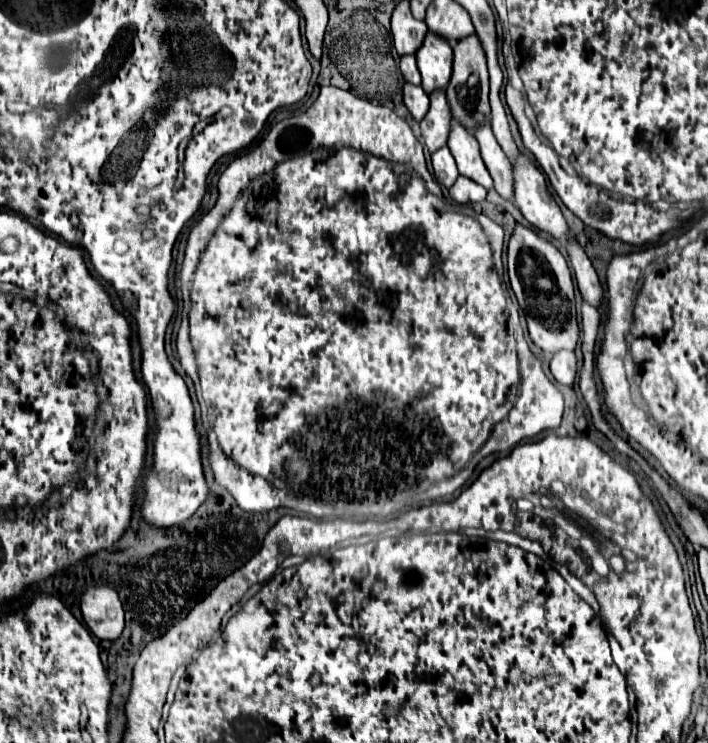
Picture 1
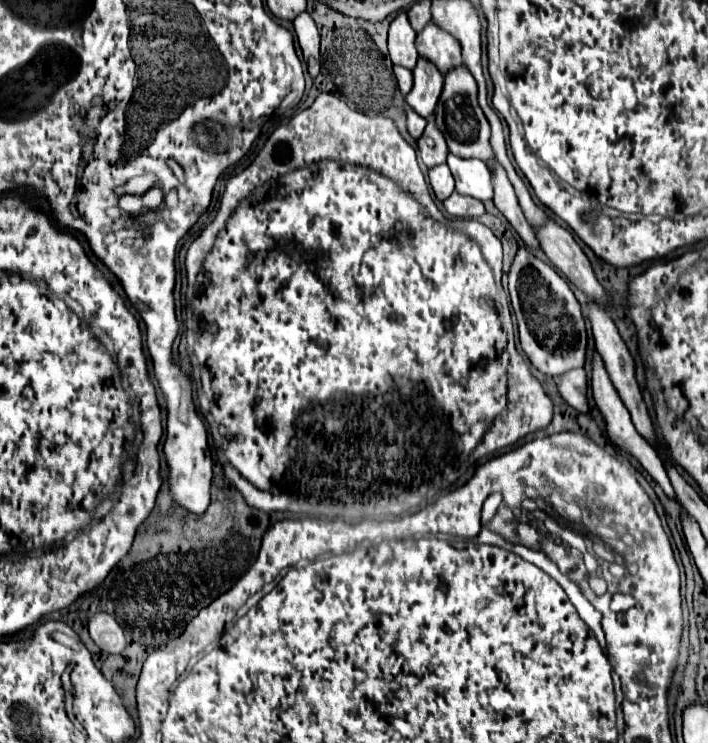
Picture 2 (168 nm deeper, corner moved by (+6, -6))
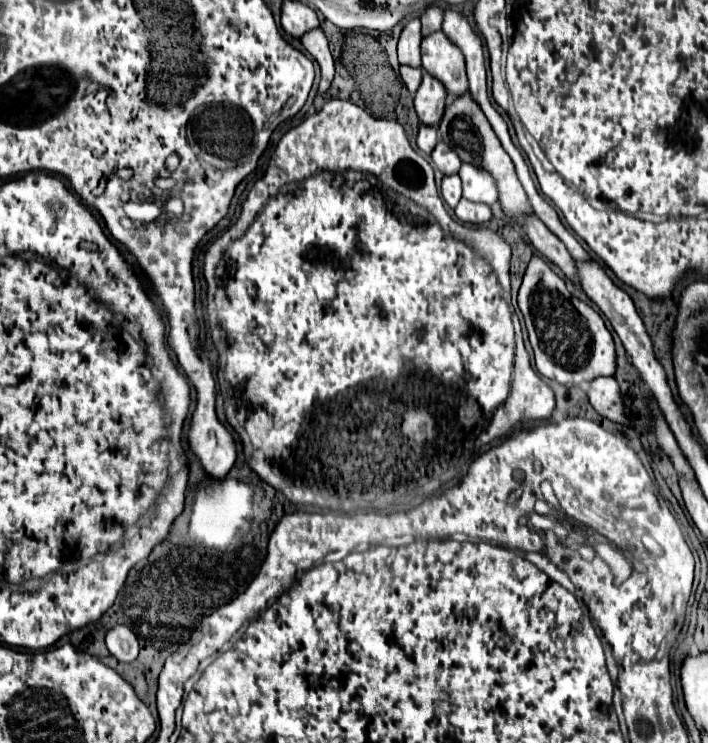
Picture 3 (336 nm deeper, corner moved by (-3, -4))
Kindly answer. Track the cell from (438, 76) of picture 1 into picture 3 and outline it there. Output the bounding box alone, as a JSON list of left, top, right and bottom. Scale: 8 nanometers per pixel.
[414,72,446,126]

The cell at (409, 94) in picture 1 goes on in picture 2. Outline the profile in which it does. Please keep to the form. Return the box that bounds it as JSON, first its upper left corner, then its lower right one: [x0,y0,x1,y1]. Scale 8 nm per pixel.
[407,110,427,140]

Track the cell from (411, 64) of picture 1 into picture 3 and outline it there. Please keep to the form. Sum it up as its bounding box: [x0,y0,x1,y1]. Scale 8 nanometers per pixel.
[400,66,422,94]

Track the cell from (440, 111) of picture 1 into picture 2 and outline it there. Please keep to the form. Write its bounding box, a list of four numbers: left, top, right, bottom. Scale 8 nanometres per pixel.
[417,120,449,168]

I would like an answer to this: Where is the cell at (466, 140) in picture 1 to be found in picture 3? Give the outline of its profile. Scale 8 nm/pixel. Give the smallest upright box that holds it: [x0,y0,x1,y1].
[460,164,498,206]

